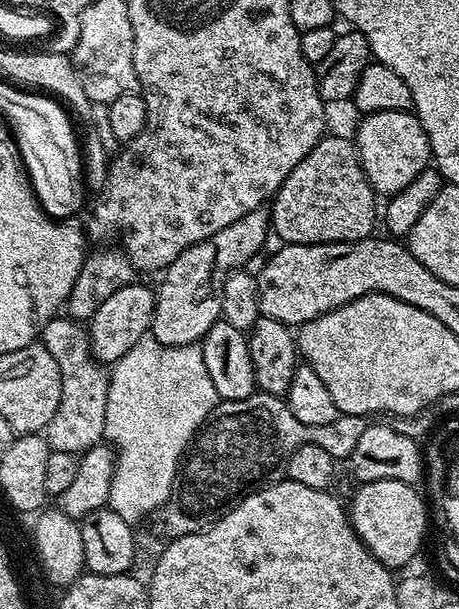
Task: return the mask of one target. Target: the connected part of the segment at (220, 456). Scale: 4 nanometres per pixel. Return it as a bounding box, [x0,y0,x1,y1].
[154,390,372,541]

